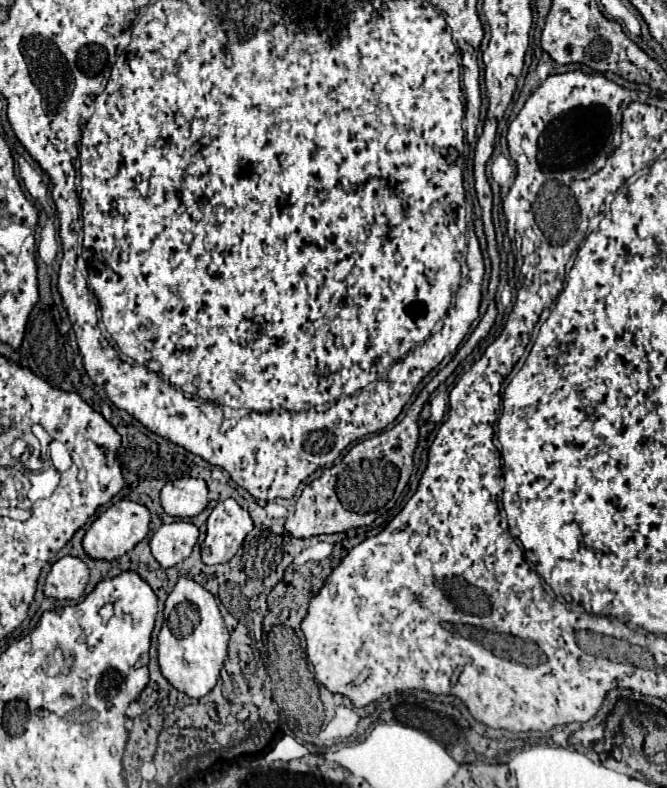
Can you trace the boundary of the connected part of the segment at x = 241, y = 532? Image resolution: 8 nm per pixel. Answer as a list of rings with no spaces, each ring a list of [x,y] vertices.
[[[228,498],[218,502],[208,518],[208,532],[202,544],[204,564],[226,564],[242,546],[246,534],[254,528],[250,514]]]

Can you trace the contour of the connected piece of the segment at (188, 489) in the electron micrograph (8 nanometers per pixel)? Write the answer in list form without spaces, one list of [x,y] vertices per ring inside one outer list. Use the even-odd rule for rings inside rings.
[[[180,478],[162,488],[160,500],[166,514],[176,518],[192,518],[208,506],[208,486],[198,478]]]

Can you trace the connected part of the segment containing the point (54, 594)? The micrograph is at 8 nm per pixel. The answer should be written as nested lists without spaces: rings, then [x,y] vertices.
[[[62,556],[46,578],[44,594],[50,598],[68,598],[78,600],[88,584],[90,572],[88,566],[76,556]]]

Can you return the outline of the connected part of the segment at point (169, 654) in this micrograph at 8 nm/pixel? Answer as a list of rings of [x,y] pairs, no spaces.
[[[180,578],[164,608],[164,624],[158,634],[158,664],[164,678],[190,698],[206,696],[218,682],[228,656],[228,628],[216,598],[190,578]]]

